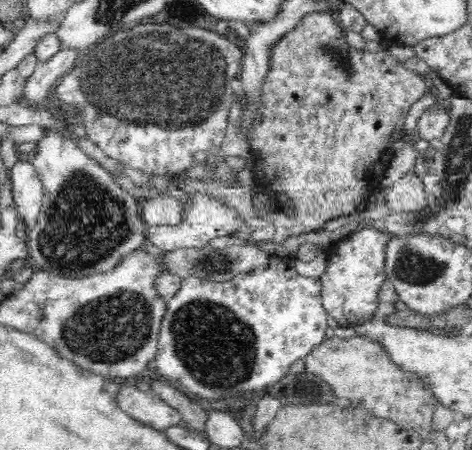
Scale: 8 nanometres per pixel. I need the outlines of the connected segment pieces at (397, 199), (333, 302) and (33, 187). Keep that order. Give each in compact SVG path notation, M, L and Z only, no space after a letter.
M414 169L407 171L385 191L386 203L392 212L414 212L426 206L425 186Z
M360 225L331 244L328 265L321 274L323 305L339 326L354 327L376 316L379 292L387 280L388 246L392 235L376 227Z
M20 157L11 169L12 184L11 193L13 194L13 201L16 203L17 218L22 218L26 228L30 230L38 224L39 214L43 203L43 184L31 162L27 161L25 157Z

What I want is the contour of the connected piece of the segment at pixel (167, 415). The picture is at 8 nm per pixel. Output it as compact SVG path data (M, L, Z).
M123 382L116 390L115 399L116 405L122 412L154 430L166 430L181 422L178 409L170 406L154 390L141 391L136 387L136 382L126 382L126 384Z

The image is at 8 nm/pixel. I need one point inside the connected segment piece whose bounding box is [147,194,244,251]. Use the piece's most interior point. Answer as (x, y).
(205, 219)

